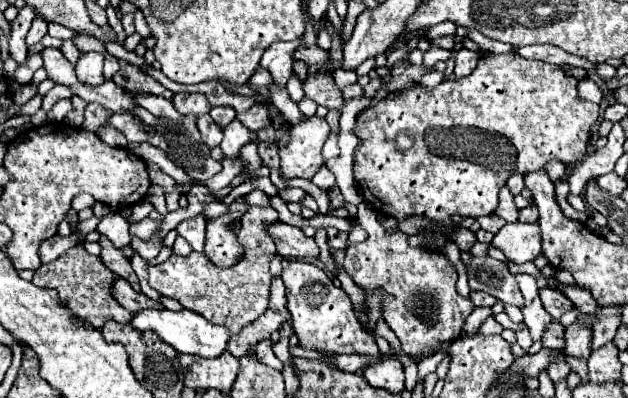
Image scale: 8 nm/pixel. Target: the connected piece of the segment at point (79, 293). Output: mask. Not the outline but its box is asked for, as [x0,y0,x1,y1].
[32,246,132,328]

